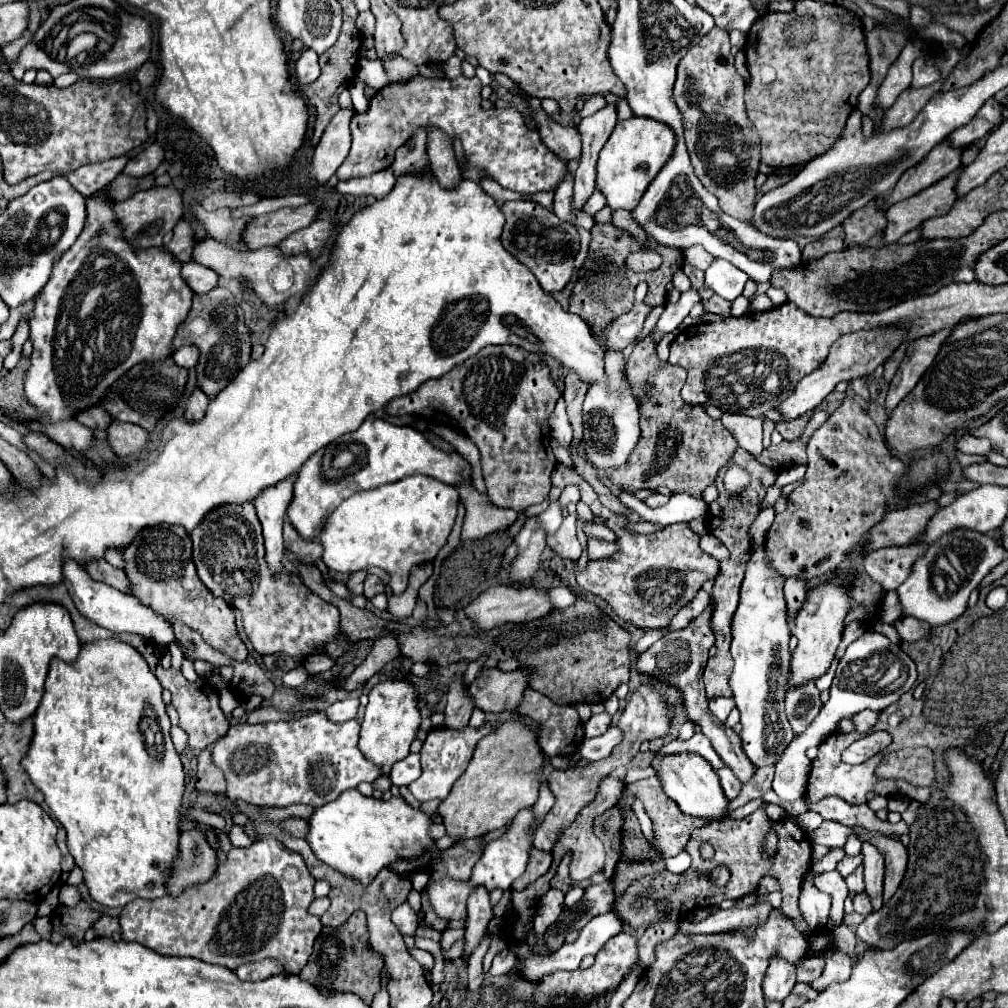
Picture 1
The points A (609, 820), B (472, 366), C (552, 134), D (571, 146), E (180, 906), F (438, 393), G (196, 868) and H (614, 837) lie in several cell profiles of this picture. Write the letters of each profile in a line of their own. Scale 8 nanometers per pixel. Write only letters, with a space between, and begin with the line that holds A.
A H
B F
C D
E
G

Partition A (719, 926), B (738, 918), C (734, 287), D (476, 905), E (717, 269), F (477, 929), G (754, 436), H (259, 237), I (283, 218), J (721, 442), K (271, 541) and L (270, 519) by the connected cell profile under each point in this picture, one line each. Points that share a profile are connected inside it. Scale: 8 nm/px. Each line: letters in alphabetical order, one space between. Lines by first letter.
A B
C E
D F
G
H I
J
K L

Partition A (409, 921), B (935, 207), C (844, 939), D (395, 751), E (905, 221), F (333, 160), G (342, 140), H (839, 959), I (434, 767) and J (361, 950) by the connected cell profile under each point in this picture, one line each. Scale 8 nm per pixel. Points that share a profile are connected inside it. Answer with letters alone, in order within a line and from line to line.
A
B E
C
D
F G
H
I
J

